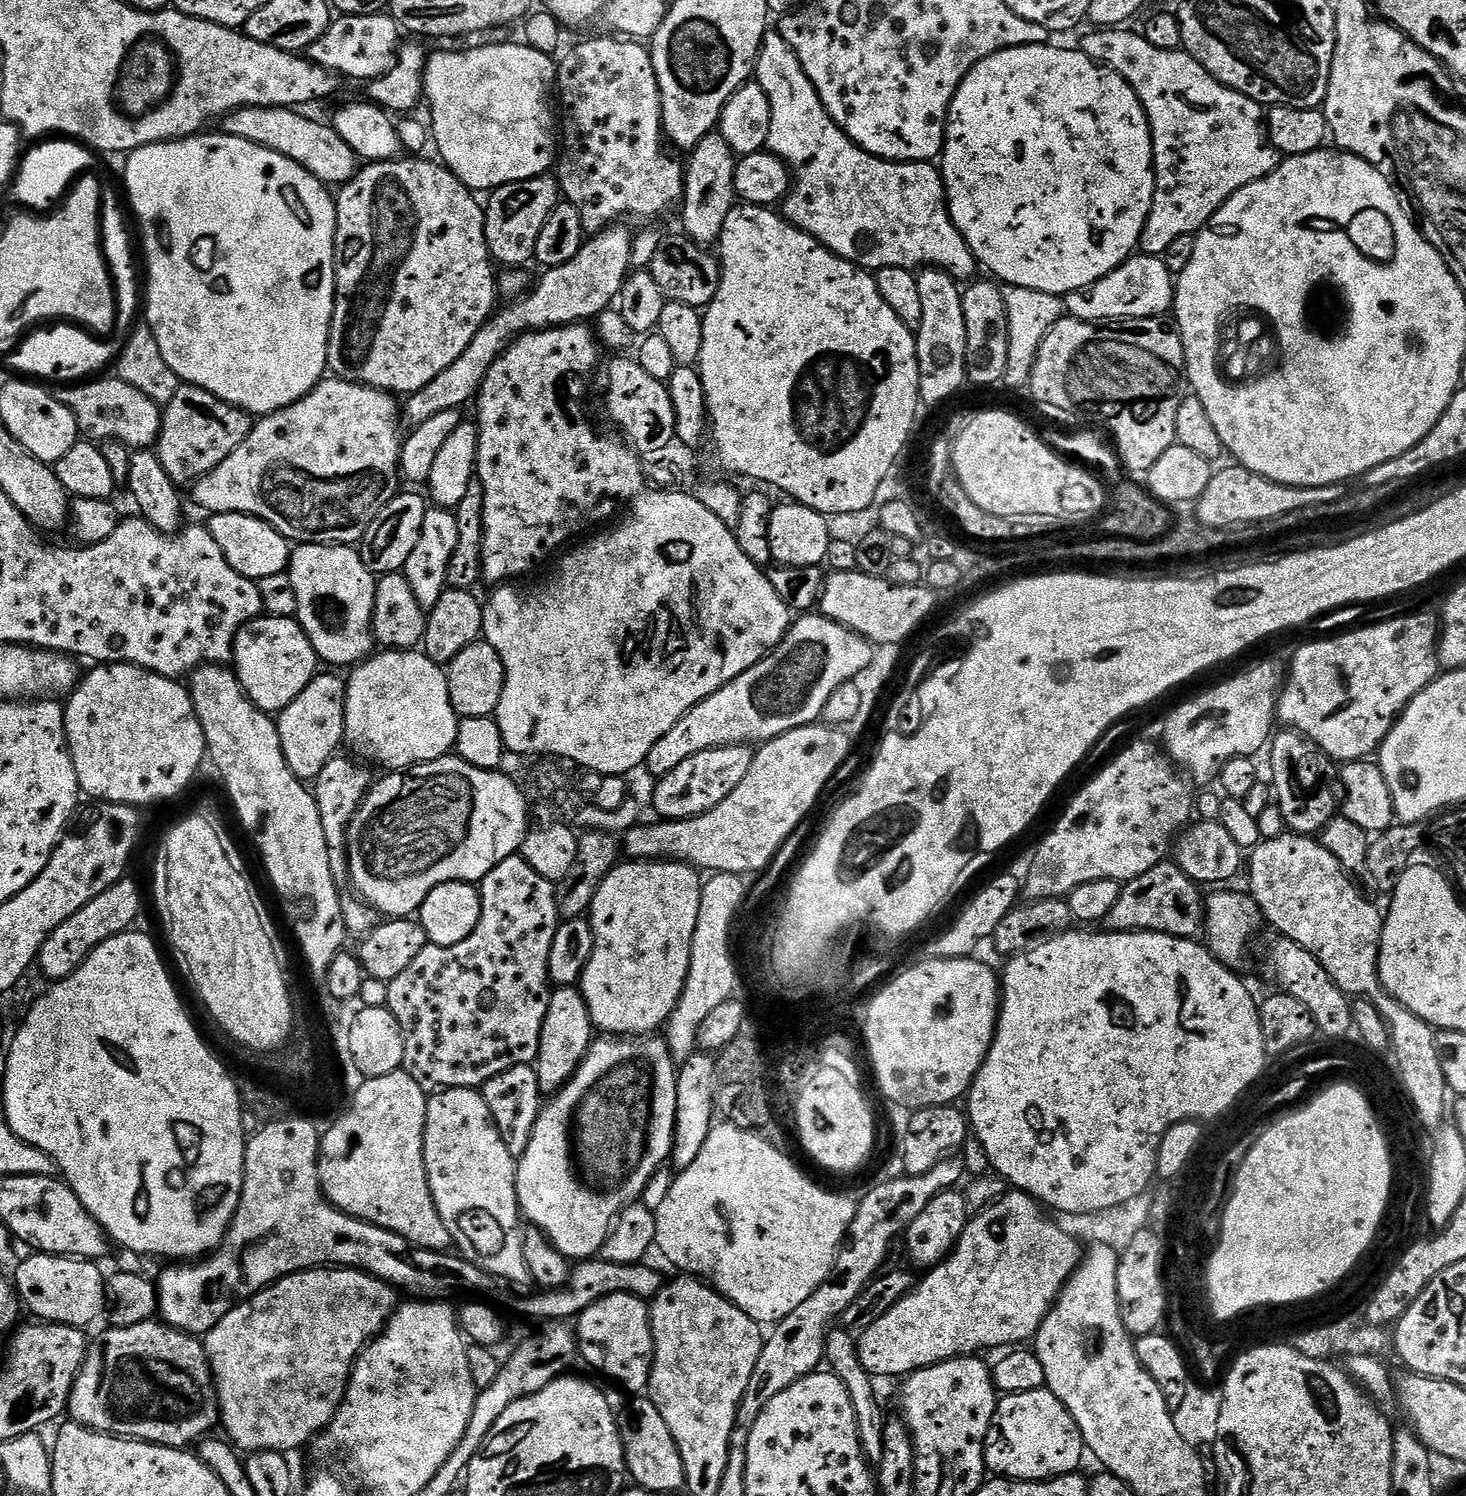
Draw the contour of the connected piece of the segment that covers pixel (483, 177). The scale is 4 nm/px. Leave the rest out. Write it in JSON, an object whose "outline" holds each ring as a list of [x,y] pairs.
{"outline":[[[523,42],[517,44],[484,44],[481,48],[472,48],[469,52],[436,52],[427,57],[424,65],[424,96],[426,104],[432,107],[430,132],[434,137],[434,148],[440,151],[439,159],[462,181],[473,193],[491,193],[493,190],[513,184],[519,180],[529,180],[535,176],[543,176],[553,171],[558,160],[558,116],[554,111],[554,89],[556,87],[556,70],[558,64],[547,52],[539,52],[529,48]]]}

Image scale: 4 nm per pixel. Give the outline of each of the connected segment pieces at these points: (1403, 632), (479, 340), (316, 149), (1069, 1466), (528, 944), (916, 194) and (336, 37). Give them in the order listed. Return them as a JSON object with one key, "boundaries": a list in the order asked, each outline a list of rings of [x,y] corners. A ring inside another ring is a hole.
{"boundaries":[[[[1416,612],[1413,616],[1396,616],[1393,620],[1384,620],[1381,624],[1372,624],[1369,628],[1356,628],[1353,632],[1344,632],[1341,636],[1332,636],[1329,640],[1316,640],[1313,644],[1304,644],[1292,656],[1292,672],[1287,673],[1286,683],[1278,693],[1278,703],[1276,715],[1281,725],[1289,729],[1300,732],[1306,738],[1314,741],[1318,747],[1337,762],[1347,762],[1349,760],[1369,759],[1379,749],[1380,745],[1390,734],[1390,730],[1396,725],[1402,713],[1417,694],[1428,684],[1436,679],[1441,671],[1440,658],[1438,655],[1438,620],[1432,616],[1427,616],[1424,612]]],[[[624,226],[606,228],[603,232],[585,239],[582,250],[578,250],[578,254],[570,258],[570,262],[547,269],[543,273],[544,277],[537,282],[536,289],[534,284],[531,291],[515,299],[510,308],[501,307],[489,316],[478,330],[478,334],[474,334],[470,346],[462,350],[462,355],[459,356],[458,362],[454,362],[454,366],[446,366],[446,370],[442,370],[442,374],[438,374],[434,382],[411,393],[405,399],[408,401],[403,401],[403,419],[407,423],[409,420],[409,425],[415,426],[434,418],[434,414],[442,414],[442,410],[460,410],[463,409],[463,404],[471,405],[477,399],[492,363],[517,337],[525,332],[539,331],[541,328],[563,328],[565,324],[588,322],[613,307],[632,268],[634,236],[631,231],[628,233],[620,227]]],[[[246,106],[228,113],[223,117],[222,128],[223,135],[233,136],[234,138],[246,138],[246,142],[254,142],[263,148],[274,150],[286,158],[298,162],[308,172],[313,172],[324,184],[329,186],[343,186],[349,180],[355,178],[358,171],[358,157],[346,142],[333,130],[331,123],[324,122],[319,124],[316,120],[311,120],[308,116],[303,116],[303,111],[296,108],[267,108],[266,106]]],[[[1047,1387],[1030,1390],[1026,1394],[1004,1396],[999,1401],[984,1446],[985,1466],[989,1473],[1009,1480],[1054,1480],[1057,1476],[1070,1476],[1086,1457],[1084,1439],[1074,1418],[1062,1406],[1060,1399]]],[[[517,854],[506,858],[486,878],[480,881],[480,901],[482,902],[482,914],[476,929],[462,942],[458,942],[449,948],[437,948],[427,946],[414,958],[410,966],[393,980],[387,981],[388,1000],[386,1007],[398,1018],[398,1026],[404,1035],[404,1066],[403,1072],[410,1074],[418,1086],[424,1088],[425,1093],[432,1094],[437,1090],[445,1088],[475,1088],[483,1089],[484,1084],[498,1074],[510,1070],[514,1066],[523,1064],[535,1065],[542,1026],[546,1018],[546,1010],[550,1006],[550,998],[554,991],[554,985],[548,978],[548,967],[550,966],[550,946],[554,942],[556,928],[562,919],[558,906],[556,905],[556,884],[553,881],[542,878],[538,870],[534,870],[524,861],[523,855]]],[[[779,31],[765,32],[764,46],[756,60],[754,80],[766,94],[772,110],[767,151],[780,157],[794,173],[794,183],[782,201],[784,219],[809,232],[835,256],[865,270],[941,268],[957,282],[977,279],[976,256],[950,218],[944,180],[935,163],[884,160],[880,156],[871,156],[865,148],[859,148],[825,110],[818,90],[810,82],[806,70],[802,70],[802,62],[798,62],[798,54],[794,54],[790,42],[786,42]]],[[[379,12],[369,16],[345,16],[333,19],[332,25],[326,30],[324,37],[306,49],[307,59],[313,60],[323,68],[349,76],[352,80],[371,82],[385,76],[393,66],[402,47],[402,29],[390,14]]]]}

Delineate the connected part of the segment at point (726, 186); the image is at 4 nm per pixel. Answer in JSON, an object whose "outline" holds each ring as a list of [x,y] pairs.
{"outline":[[[713,134],[702,138],[696,147],[691,149],[689,160],[686,160],[684,174],[684,228],[683,231],[698,243],[712,246],[719,241],[722,226],[726,226],[726,214],[734,211],[738,204],[734,174],[736,173],[737,155],[733,152],[726,138]]]}

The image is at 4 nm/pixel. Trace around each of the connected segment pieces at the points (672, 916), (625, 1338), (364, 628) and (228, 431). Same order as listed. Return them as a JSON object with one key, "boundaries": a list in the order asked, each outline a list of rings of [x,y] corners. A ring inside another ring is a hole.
{"boundaries":[[[[637,860],[635,862],[617,863],[612,873],[602,882],[598,894],[590,909],[590,923],[594,934],[594,954],[590,954],[590,962],[586,966],[584,976],[579,982],[579,989],[586,998],[586,1006],[590,1010],[590,1018],[601,1033],[611,1034],[616,1038],[626,1036],[646,1036],[663,1029],[673,1010],[678,1006],[682,990],[686,986],[686,978],[690,970],[690,954],[694,942],[694,930],[698,926],[698,910],[700,909],[700,889],[702,876],[691,864],[682,864],[679,860]]],[[[630,1293],[602,1297],[579,1315],[574,1331],[579,1355],[594,1371],[632,1392],[628,1394],[640,1394],[647,1389],[656,1343],[652,1337],[652,1314],[643,1299]]],[[[301,544],[291,549],[286,574],[294,586],[296,595],[295,619],[310,638],[317,657],[328,664],[347,669],[361,664],[374,652],[372,619],[374,618],[374,594],[377,577],[366,566],[359,551],[347,544]]],[[[181,383],[163,413],[160,439],[156,441],[154,451],[166,474],[170,474],[177,486],[195,485],[197,480],[222,466],[222,462],[226,462],[226,458],[246,442],[254,423],[253,417],[241,408],[227,404],[222,398],[210,394],[210,390],[186,383]]]]}

